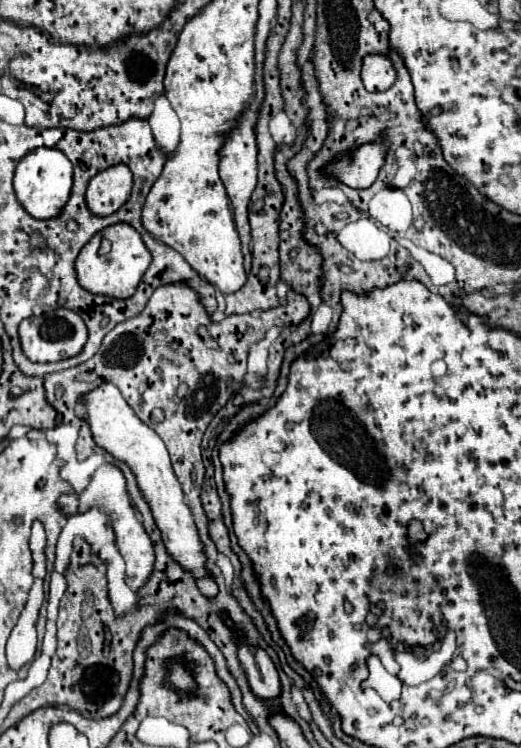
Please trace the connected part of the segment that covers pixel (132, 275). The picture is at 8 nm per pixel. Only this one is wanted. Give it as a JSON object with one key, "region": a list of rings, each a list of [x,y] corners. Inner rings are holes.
{"region":[[[119,222],[119,224],[111,224],[105,230],[97,232],[83,246],[83,250],[77,256],[75,270],[77,270],[77,280],[85,290],[89,290],[93,294],[105,294],[111,298],[129,298],[135,294],[149,264],[151,264],[151,254],[147,250],[147,246],[143,244],[139,232],[131,224]],[[103,238],[111,242],[111,250],[105,256],[99,254],[99,246],[101,246]]]}

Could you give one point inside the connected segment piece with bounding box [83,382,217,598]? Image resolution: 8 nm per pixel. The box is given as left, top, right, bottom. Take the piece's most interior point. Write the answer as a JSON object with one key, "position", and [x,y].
{"position":[116,428]}

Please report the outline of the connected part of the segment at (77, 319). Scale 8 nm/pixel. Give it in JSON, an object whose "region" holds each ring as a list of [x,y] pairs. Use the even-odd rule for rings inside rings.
{"region":[[[69,308],[47,310],[41,316],[27,318],[19,324],[19,338],[25,356],[33,362],[59,362],[65,358],[73,358],[83,352],[87,342],[87,326],[83,318]]]}

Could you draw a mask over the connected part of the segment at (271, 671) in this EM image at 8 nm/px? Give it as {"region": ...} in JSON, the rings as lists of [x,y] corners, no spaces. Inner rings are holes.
{"region":[[[241,644],[239,646],[239,660],[245,668],[251,690],[259,698],[271,700],[271,698],[279,696],[279,692],[281,692],[279,674],[275,670],[271,658],[261,648],[251,648],[247,644]]]}

